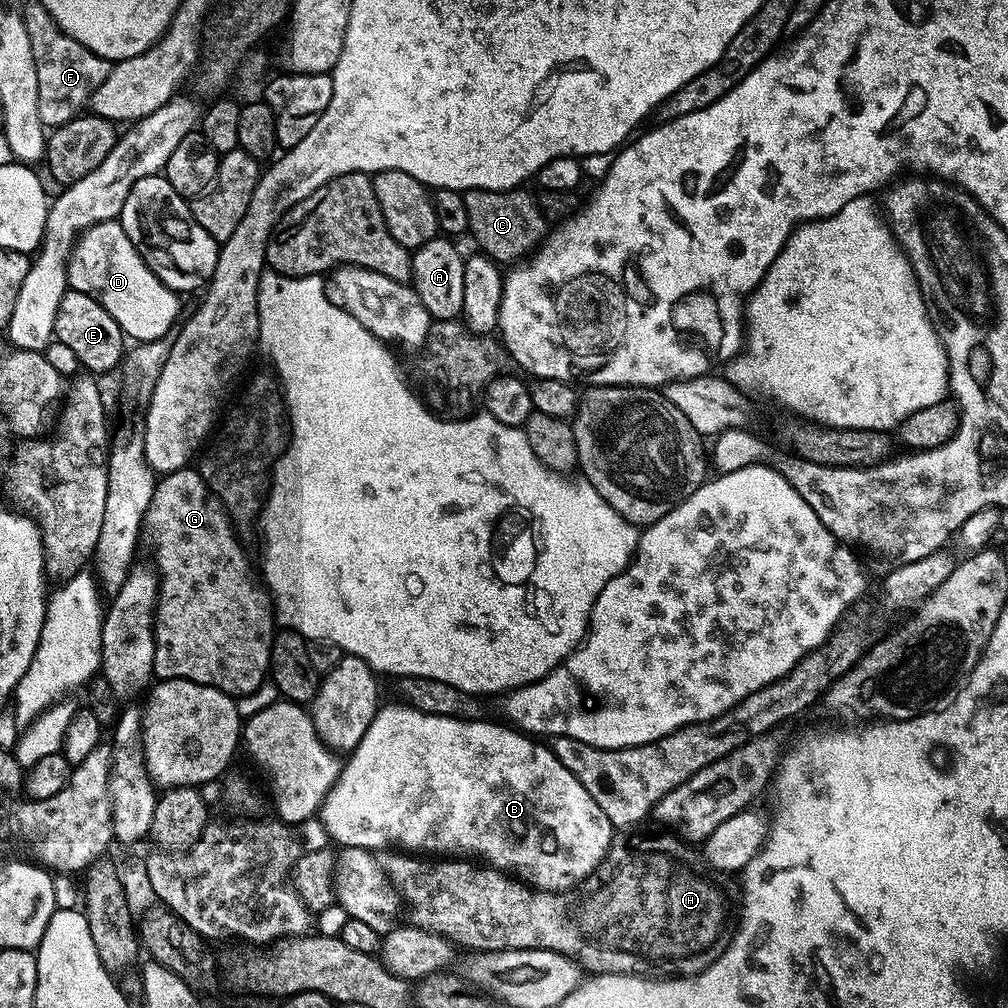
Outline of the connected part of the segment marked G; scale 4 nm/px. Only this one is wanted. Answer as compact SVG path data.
M195 467L179 468L173 472L165 472L156 481L153 490L153 498L150 500L149 509L146 510L143 520L143 535L152 543L152 552L156 555L155 571L158 573L160 595L156 598L156 611L154 613L154 627L156 630L156 649L154 650L153 677L157 681L162 680L189 680L195 684L205 684L211 688L222 690L227 696L241 698L256 692L263 686L264 680L270 676L270 654L272 653L272 638L274 635L274 609L269 593L263 587L255 588L252 585L252 572L248 569L248 560L244 557L243 548L236 542L236 536L232 533L233 525L230 517L224 511L218 497L213 496L212 491L206 486L206 482L200 476Z

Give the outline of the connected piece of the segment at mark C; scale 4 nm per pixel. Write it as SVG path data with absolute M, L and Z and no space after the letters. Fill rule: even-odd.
M470 188L464 192L469 235L497 263L506 264L525 257L547 233L548 225L539 206L524 191L522 188L508 192Z

